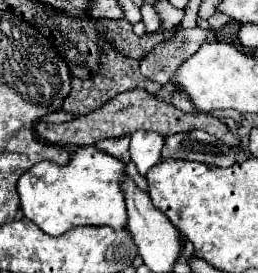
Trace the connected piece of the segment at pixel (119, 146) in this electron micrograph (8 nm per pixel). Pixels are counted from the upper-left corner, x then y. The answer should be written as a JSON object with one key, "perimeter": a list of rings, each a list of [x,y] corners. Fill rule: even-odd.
{"perimeter":[[[117,137],[117,139],[103,139],[95,143],[97,149],[107,151],[109,155],[121,159],[125,165],[131,161],[129,159],[129,137]]]}

